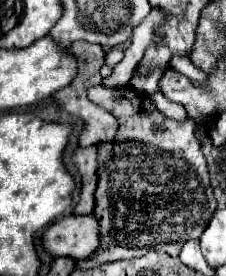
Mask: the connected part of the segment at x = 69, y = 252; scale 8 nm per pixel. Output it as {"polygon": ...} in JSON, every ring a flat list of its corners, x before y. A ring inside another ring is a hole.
{"polygon":[[70,214,54,222,42,236,46,250,52,256,70,256,70,258,88,258,100,246,96,216,92,214]]}

